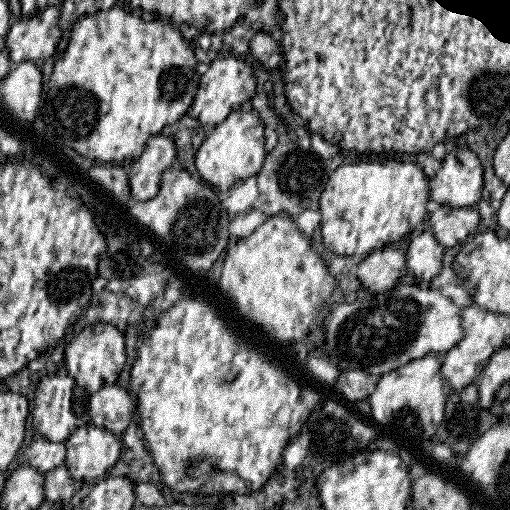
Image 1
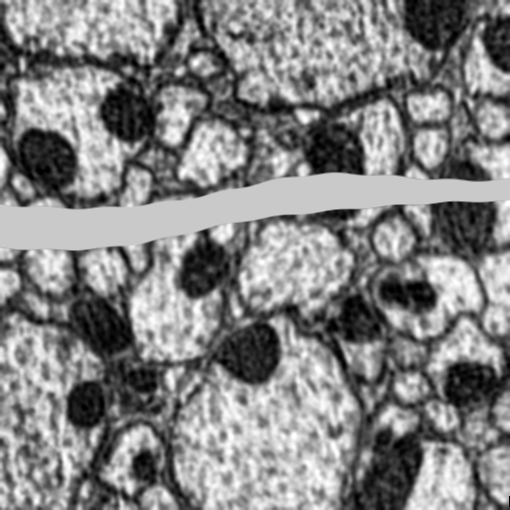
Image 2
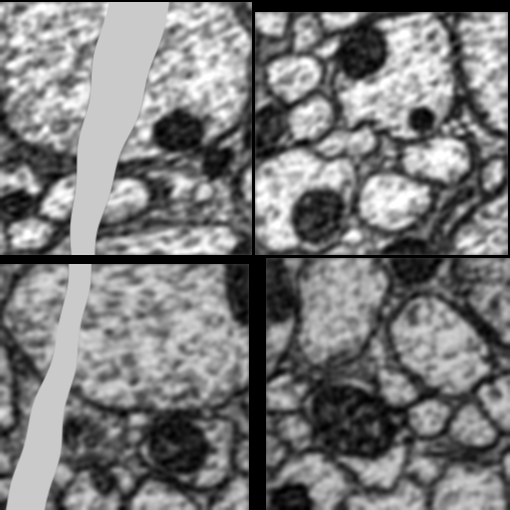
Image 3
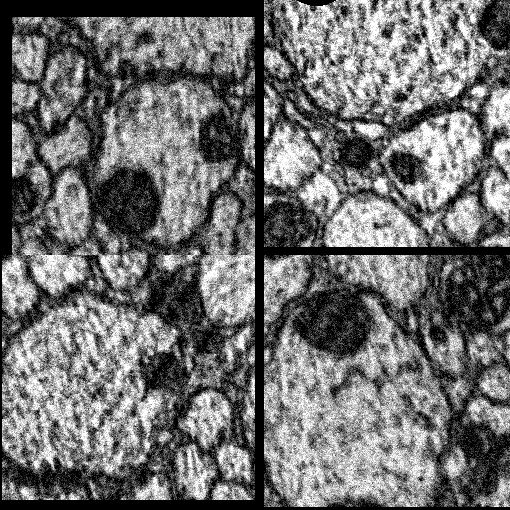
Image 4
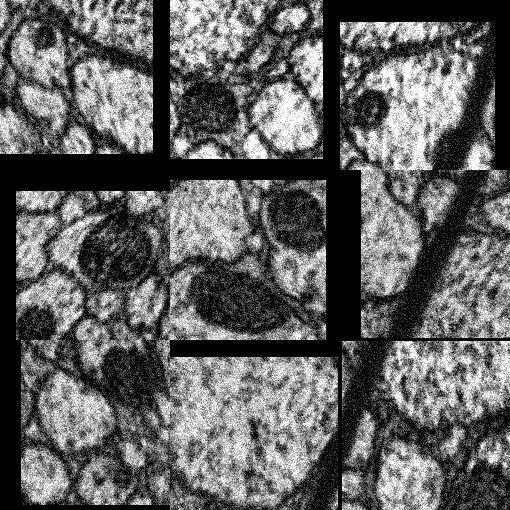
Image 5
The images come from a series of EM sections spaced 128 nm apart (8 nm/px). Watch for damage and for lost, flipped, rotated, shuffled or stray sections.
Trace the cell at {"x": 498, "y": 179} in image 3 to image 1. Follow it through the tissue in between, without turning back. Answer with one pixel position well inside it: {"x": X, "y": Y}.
{"x": 270, "y": 53}

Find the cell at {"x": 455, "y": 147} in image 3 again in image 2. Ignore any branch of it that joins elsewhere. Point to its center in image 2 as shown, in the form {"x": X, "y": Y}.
{"x": 180, "y": 105}

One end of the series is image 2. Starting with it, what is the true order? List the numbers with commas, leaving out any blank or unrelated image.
2, 4, 1, 5, 3

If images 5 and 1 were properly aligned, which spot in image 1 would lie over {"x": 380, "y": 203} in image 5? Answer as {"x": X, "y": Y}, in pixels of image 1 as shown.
{"x": 159, "y": 202}

